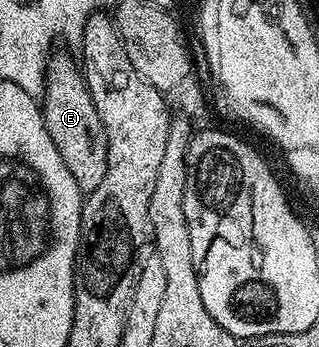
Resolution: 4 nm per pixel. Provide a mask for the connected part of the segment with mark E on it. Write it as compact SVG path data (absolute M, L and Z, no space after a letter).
M53 58L45 65L43 115L47 134L51 134L51 142L55 142L59 158L63 158L67 170L71 170L71 178L75 178L82 193L93 192L95 186L103 182L103 174L107 174L107 134L103 130L103 122L99 122L85 77L74 61L72 64L69 60Z

